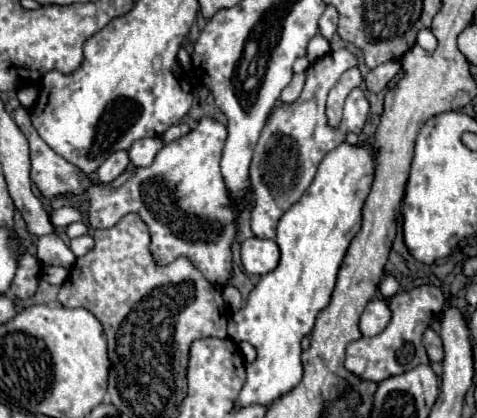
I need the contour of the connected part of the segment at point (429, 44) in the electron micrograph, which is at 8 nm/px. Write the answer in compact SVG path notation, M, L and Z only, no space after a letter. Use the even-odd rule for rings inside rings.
M422 29L420 33L418 33L418 41L416 41L422 49L426 49L426 51L434 51L436 49L436 45L438 45L438 41L436 41L436 37L432 35L432 31L430 29Z

